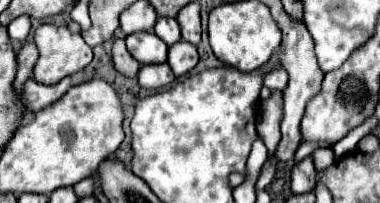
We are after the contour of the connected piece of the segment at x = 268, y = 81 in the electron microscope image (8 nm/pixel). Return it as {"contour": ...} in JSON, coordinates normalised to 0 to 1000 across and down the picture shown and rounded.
{"contour":[[[732,340],[732,350],[711,350],[700,379],[695,379],[692,419],[711,429],[711,438],[732,438],[732,448],[747,448],[758,409],[758,360],[747,340]]]}

